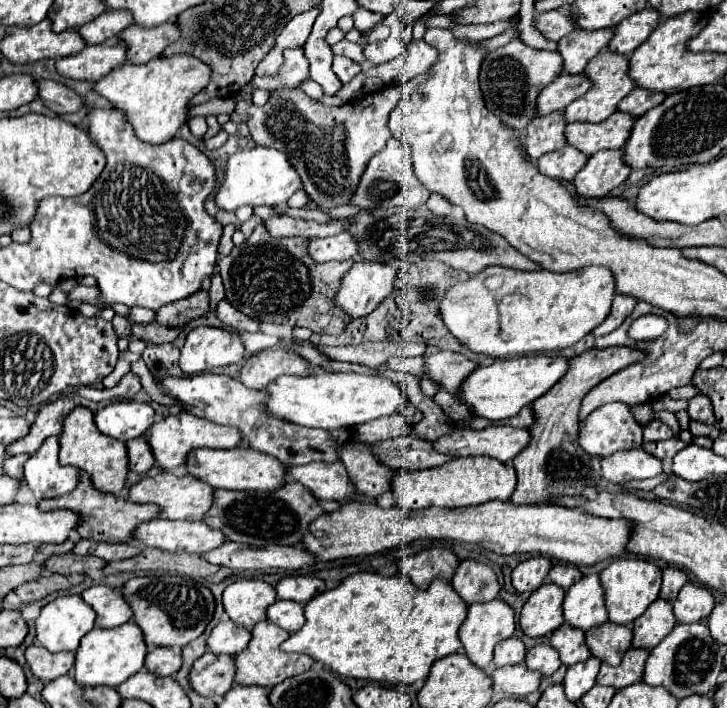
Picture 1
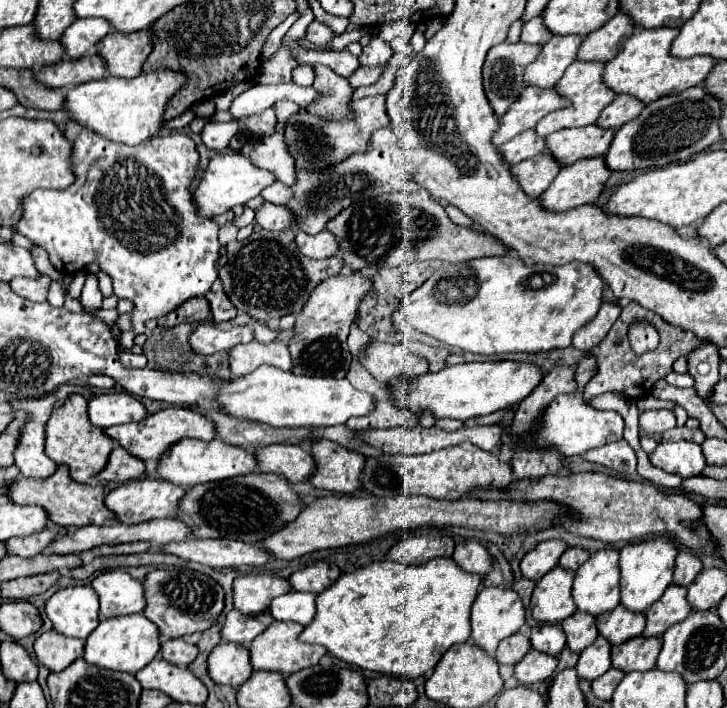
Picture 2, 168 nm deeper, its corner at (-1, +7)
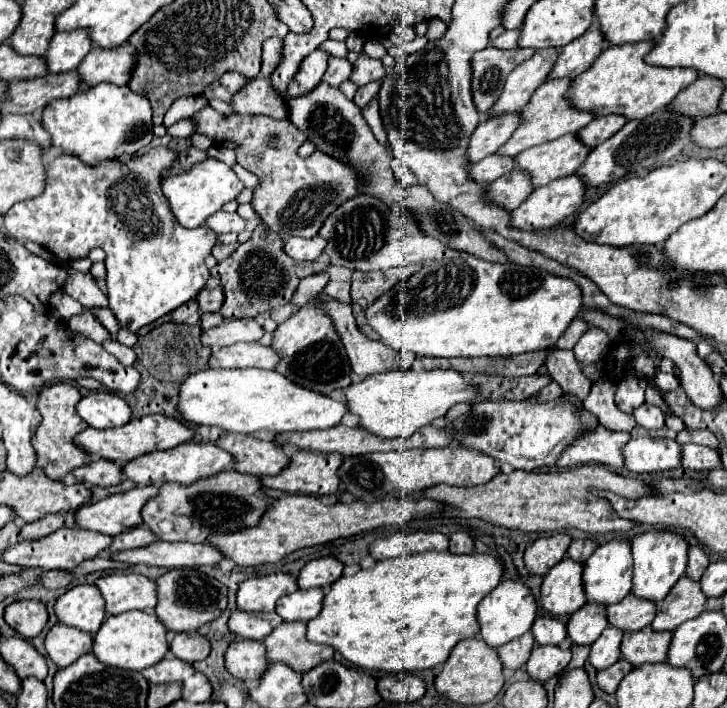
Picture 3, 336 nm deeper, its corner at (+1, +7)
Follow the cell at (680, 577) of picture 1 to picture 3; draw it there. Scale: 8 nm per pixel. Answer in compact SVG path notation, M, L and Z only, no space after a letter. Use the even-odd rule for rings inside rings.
M690 546L688 548L688 566L686 566L686 576L690 580L700 580L704 568L710 564L708 554L700 546Z

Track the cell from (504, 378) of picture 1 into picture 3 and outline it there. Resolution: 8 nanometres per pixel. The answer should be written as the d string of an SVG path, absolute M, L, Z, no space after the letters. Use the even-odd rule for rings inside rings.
M406 370L374 374L344 390L350 412L360 416L360 426L382 438L412 436L422 426L444 416L454 404L472 404L480 396L480 388L464 380L456 370Z

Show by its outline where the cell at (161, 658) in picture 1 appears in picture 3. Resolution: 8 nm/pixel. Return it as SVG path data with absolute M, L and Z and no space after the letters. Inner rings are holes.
M180 632L174 636L174 640L170 642L170 652L184 660L184 662L196 662L196 660L204 660L210 652L210 644L204 636L200 636L198 632Z

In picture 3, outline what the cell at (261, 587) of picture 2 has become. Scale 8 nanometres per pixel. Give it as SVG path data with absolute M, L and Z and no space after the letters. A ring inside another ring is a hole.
M284 572L256 576L240 582L236 604L242 612L271 612L275 611L276 600L284 594L298 590L296 578Z

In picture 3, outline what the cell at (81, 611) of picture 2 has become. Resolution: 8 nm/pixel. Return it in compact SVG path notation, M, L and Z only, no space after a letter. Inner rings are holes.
M80 584L56 600L54 612L62 624L94 634L104 620L104 600L96 586Z

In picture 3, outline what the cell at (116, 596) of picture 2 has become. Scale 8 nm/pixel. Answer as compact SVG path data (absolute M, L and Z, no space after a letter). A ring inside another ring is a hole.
M106 574L96 580L106 602L106 614L128 610L152 610L156 606L156 584L142 574Z

